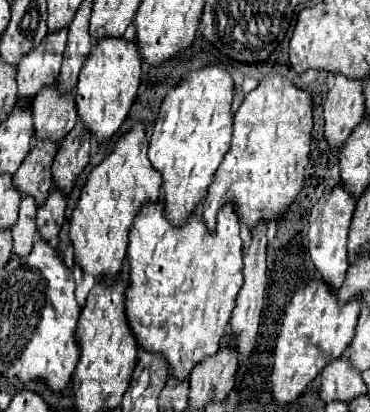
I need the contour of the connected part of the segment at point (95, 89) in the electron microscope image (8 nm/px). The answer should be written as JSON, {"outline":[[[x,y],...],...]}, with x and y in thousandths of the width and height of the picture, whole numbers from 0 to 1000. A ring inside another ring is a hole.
{"outline":[[[286,90],[265,100],[259,114],[249,114],[249,129],[216,177],[200,245],[216,294],[238,308],[238,318],[249,323],[249,333],[259,333],[270,352],[292,347],[346,284],[346,269],[368,240],[368,221],[378,206],[378,158],[384,148],[368,104],[341,104],[330,90]]]}

